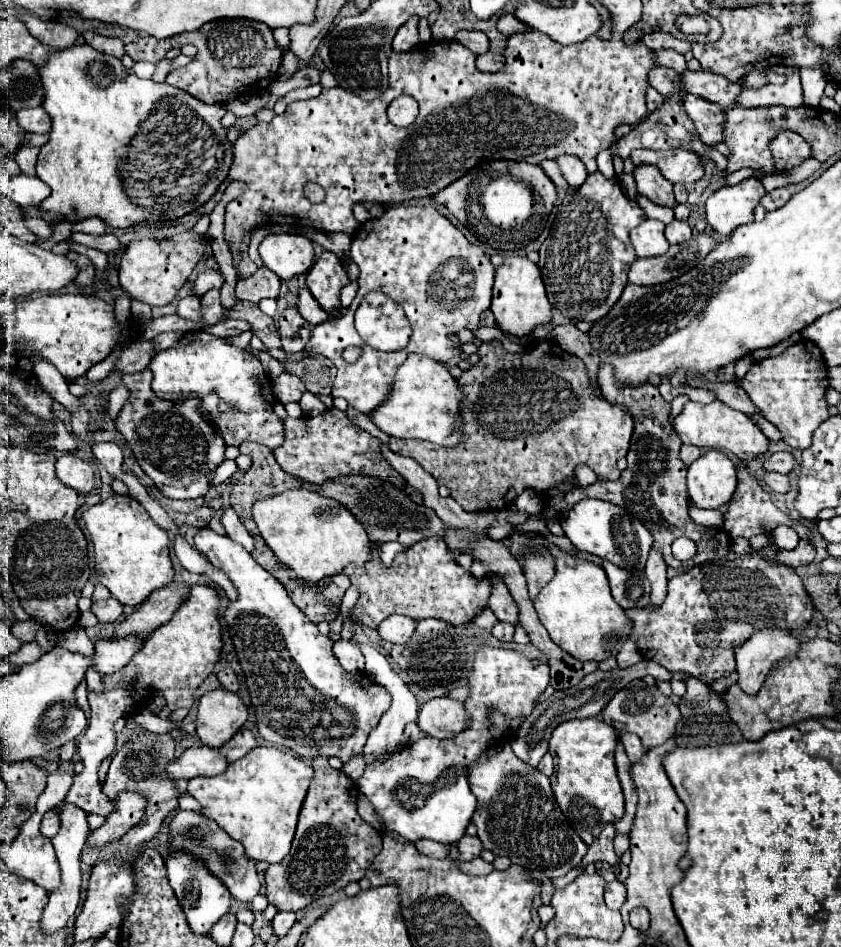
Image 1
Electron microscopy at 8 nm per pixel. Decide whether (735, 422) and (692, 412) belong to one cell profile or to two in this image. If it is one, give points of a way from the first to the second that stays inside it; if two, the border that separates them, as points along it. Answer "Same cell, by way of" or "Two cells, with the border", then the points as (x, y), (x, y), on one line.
Same cell, by way of (727, 421)

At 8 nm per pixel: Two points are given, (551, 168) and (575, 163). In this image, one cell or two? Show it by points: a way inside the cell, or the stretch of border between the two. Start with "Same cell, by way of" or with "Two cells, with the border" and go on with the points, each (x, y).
Two cells, with the border (557, 160), (567, 183), (573, 188), (578, 188)

